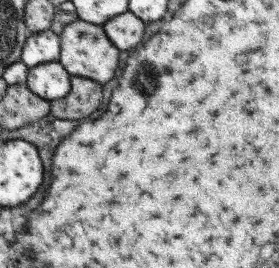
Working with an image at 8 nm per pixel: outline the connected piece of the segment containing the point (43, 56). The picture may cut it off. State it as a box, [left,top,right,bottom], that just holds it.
[20,29,60,68]

